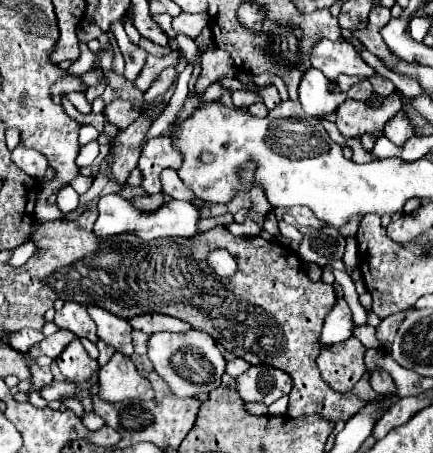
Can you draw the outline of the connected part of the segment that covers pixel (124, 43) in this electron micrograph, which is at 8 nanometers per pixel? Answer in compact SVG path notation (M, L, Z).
M123 20L113 22L113 24L111 24L111 32L115 34L117 46L119 46L119 50L121 50L121 54L123 54L123 60L125 60L125 74L123 74L123 76L125 76L127 80L135 80L135 78L139 76L143 64L145 64L147 52L145 52L143 48L139 48L139 46L131 44L129 36L127 36L125 30L123 30Z

